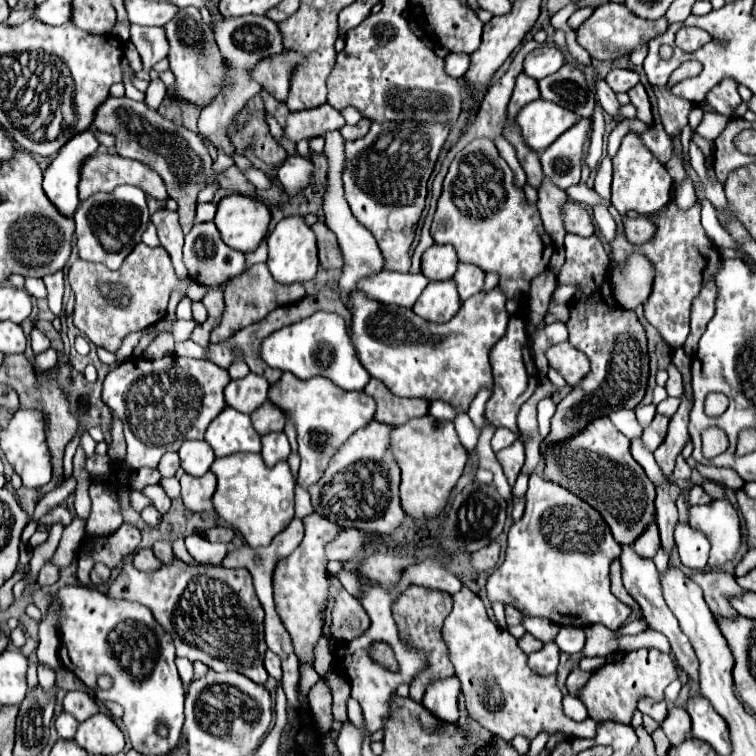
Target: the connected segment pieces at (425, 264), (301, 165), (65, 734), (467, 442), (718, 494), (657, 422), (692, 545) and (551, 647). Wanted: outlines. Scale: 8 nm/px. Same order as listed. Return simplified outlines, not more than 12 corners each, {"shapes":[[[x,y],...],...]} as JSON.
{"shapes":[[[430,246],[422,256],[422,274],[450,280],[458,256],[450,246]],[[288,156],[278,170],[288,196],[310,184],[312,162]],[[68,712],[56,718],[60,738],[72,740],[78,728]],[[468,414],[452,420],[456,434],[466,450],[472,450],[478,440]],[[704,480],[704,488],[714,500],[726,500],[724,488],[712,480]],[[656,414],[642,432],[652,452],[662,444],[668,430],[668,416]],[[676,524],[682,564],[704,570],[710,550],[706,536]],[[546,642],[528,654],[528,666],[536,674],[556,674],[558,646]]]}

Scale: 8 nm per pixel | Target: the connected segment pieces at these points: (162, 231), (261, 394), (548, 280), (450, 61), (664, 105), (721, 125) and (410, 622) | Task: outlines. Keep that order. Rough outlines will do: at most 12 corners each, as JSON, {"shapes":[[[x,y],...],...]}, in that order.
{"shapes":[[[152,214],[162,248],[172,258],[176,274],[186,278],[182,262],[184,234],[178,214]],[[258,374],[224,388],[226,406],[252,414],[266,402],[270,384]],[[542,272],[530,288],[530,324],[544,322],[554,274]],[[448,54],[444,70],[452,78],[462,78],[470,64],[468,54]],[[652,86],[666,132],[688,126],[694,108],[668,86]],[[704,114],[696,128],[706,140],[716,140],[730,122],[728,116]],[[410,586],[392,604],[398,634],[414,634],[426,668],[410,682],[426,684],[454,674],[440,636],[452,610],[448,592]]]}

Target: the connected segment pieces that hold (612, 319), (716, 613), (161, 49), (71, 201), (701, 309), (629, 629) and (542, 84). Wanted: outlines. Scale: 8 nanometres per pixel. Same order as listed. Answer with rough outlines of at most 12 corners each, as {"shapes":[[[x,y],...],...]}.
{"shapes":[[[566,234],[570,344],[590,372],[556,406],[544,446],[640,404],[646,330],[620,308],[596,234]],[[724,570],[694,572],[714,620],[738,616],[730,600],[746,594]],[[130,26],[130,40],[148,72],[168,54],[164,28]],[[92,130],[70,140],[44,170],[44,192],[74,216],[80,170],[96,154]],[[706,282],[692,302],[690,336],[684,352],[694,356],[714,316],[716,284]],[[636,620],[616,630],[618,636],[640,634],[648,628],[646,620]],[[564,64],[538,80],[540,96],[590,118],[594,84]]]}

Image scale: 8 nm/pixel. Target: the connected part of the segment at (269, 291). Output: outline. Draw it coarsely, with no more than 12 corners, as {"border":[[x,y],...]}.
{"border":[[254,264],[224,286],[224,312],[212,328],[218,344],[274,308],[306,296],[282,286],[266,264]]}

